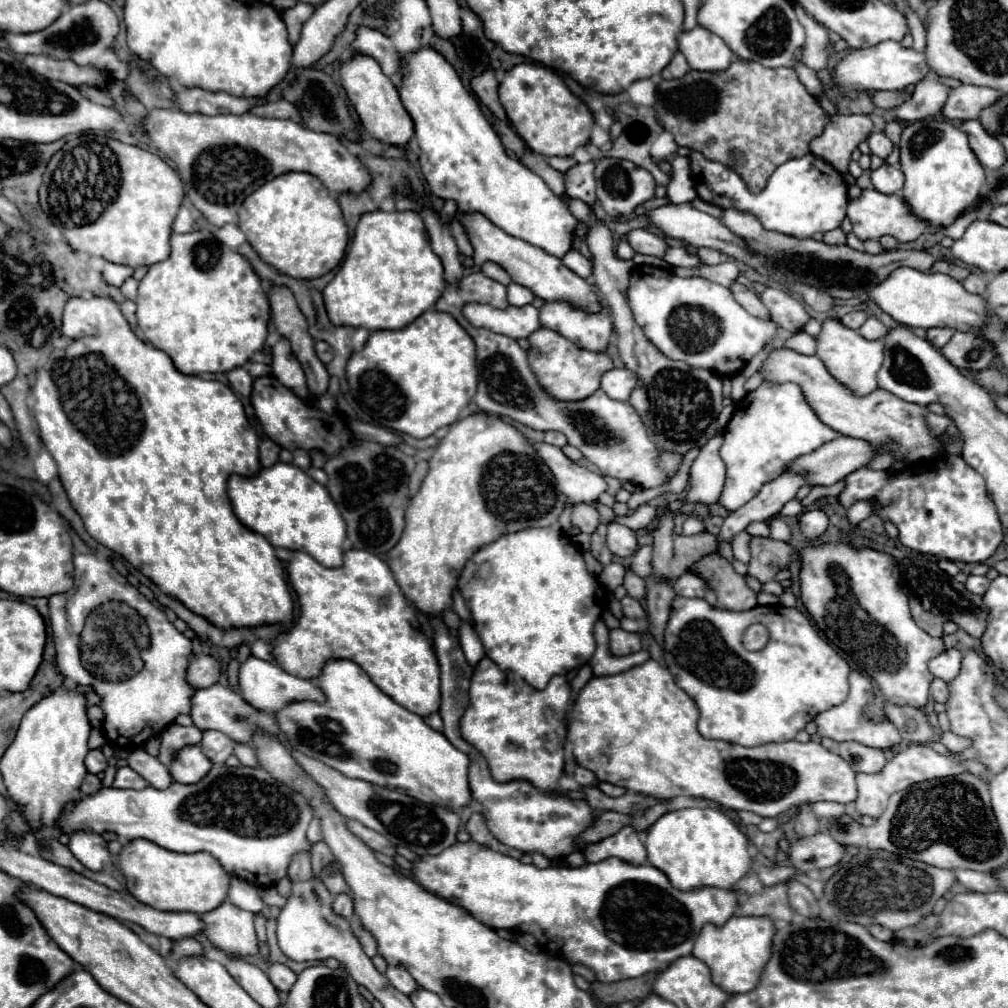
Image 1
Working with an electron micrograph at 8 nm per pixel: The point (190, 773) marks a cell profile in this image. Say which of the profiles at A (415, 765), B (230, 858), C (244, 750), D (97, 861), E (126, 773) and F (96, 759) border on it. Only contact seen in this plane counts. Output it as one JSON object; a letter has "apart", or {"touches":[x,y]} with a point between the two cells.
{"A":"apart","B":{"touches":[193,782]},"C":"apart","D":"apart","E":"apart","F":"apart"}

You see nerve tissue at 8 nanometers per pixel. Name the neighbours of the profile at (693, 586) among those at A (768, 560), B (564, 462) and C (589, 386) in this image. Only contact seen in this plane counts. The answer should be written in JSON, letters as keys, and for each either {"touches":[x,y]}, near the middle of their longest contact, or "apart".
{"A":"apart","B":"apart","C":"apart"}

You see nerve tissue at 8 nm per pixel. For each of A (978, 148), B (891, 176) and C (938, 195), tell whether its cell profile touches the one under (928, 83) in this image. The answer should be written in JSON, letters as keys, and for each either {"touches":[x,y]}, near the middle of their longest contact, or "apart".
{"A":"apart","B":"apart","C":{"touches":[919,120]}}

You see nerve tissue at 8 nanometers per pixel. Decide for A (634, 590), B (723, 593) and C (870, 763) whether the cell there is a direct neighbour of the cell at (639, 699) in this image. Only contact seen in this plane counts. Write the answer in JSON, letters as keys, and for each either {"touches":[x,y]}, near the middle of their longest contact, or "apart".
{"A":"apart","B":"apart","C":{"touches":[846,761]}}

